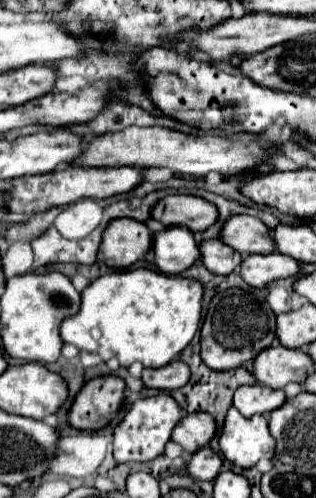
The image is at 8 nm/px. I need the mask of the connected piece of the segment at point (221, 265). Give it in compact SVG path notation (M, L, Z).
M206 240L200 244L202 264L214 274L230 274L242 264L242 256L222 240Z

